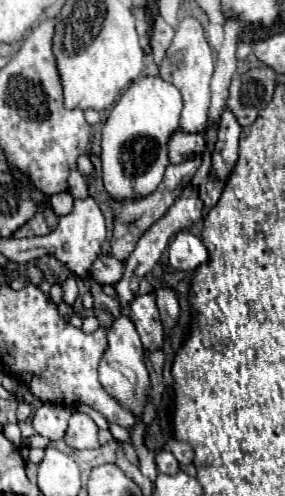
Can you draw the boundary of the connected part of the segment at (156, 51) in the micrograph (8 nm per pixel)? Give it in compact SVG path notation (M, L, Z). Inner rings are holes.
M157 17L153 23L153 33L151 33L151 49L153 49L153 59L157 65L161 65L161 61L165 59L171 39L173 39L173 27L167 25L161 17Z

